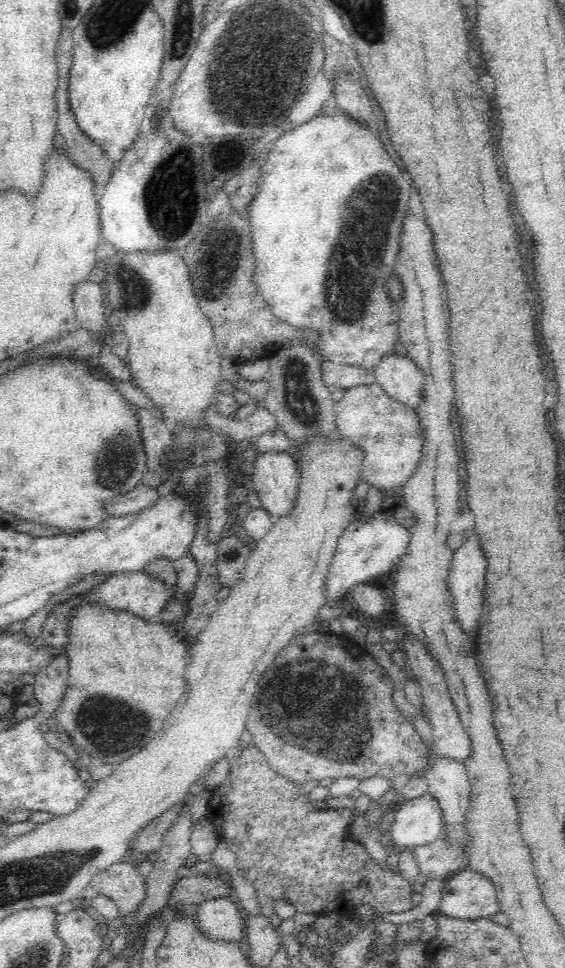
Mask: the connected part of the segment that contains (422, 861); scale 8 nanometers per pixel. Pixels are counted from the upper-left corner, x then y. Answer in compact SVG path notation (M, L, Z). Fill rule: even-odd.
M446 839L413 848L412 854L418 864L419 873L428 879L446 878L467 869L469 860L460 843L452 845Z

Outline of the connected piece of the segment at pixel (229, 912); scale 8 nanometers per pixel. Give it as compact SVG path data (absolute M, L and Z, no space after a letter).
M233 897L201 902L196 906L192 919L206 939L244 945L244 915Z

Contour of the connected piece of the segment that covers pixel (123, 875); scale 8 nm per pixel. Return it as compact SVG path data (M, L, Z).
M128 859L114 863L106 870L92 877L89 884L98 895L111 898L118 905L118 916L125 917L138 910L145 899L145 880L141 876L132 876L136 867Z

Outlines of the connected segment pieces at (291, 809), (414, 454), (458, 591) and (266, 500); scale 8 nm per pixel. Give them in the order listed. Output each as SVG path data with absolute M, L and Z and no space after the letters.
M248 746L248 748L236 747L228 752L225 758L229 762L230 772L228 778L216 788L209 798L207 817L211 820L218 831L218 834L226 844L227 847L236 855L239 871L245 876L248 882L252 883L252 886L256 889L256 896L261 908L261 914L264 915L272 924L273 927L278 929L282 919L276 915L274 910L275 903L282 901L291 903L296 912L310 912L319 915L324 915L327 912L333 912L337 915L351 915L352 910L356 904L369 904L372 908L375 908L377 912L382 914L396 914L412 910L415 906L412 905L410 898L412 898L412 886L410 882L406 881L398 870L394 871L387 867L381 868L380 864L376 864L372 858L366 853L366 848L361 846L360 843L350 835L347 829L348 823L351 822L352 808L346 808L346 810L314 810L314 802L308 801L307 795L302 795L298 791L298 783L294 781L288 781L288 779L274 773L268 765L266 758L254 747Z
M378 383L349 388L335 403L337 436L364 453L359 481L376 487L382 494L400 491L416 472L424 439L416 410L398 403L378 386Z
M476 530L472 532L463 531L463 536L468 538L468 542L464 541L462 548L458 548L453 552L452 566L447 576L446 585L448 585L448 595L452 597L452 607L454 607L454 617L458 621L458 625L468 637L474 637L477 634L476 626L479 616L483 611L484 597L484 572L486 572L486 558L482 556L482 548L480 548L480 540L476 536Z
M292 450L280 452L265 452L256 457L252 472L252 482L249 488L253 490L262 503L262 508L274 519L285 517L294 508L299 491L299 463Z

